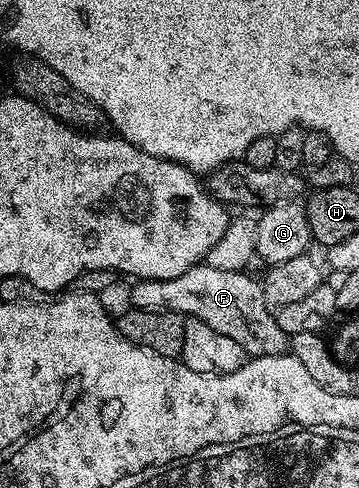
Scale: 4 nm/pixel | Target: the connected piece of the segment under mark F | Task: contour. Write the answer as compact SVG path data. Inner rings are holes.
M200 262L193 265L189 270L185 270L185 274L177 274L177 278L139 280L136 283L136 288L131 292L132 301L130 303L146 312L177 312L184 318L189 316L197 318L201 322L205 322L205 326L213 326L213 330L217 330L217 334L225 334L225 338L233 338L233 342L238 342L246 350L248 357L282 357L288 351L289 337L275 321L275 312L267 303L262 283L256 277L254 280L253 277L247 275L246 271L217 270L206 262Z

